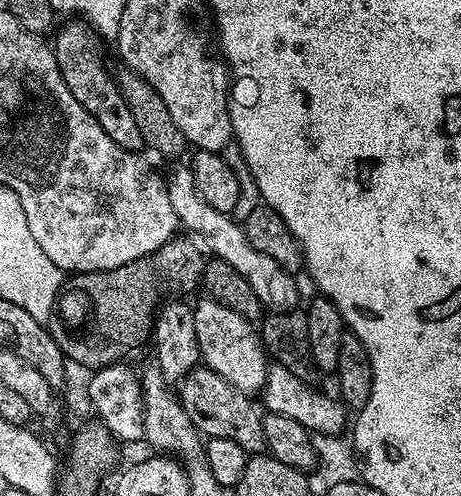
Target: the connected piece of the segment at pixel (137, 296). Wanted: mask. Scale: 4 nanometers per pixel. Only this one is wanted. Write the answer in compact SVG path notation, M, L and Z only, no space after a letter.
M178 234L166 244L162 244L160 250L156 250L150 256L133 260L107 272L84 272L75 275L71 279L74 281L70 280L68 287L58 297L56 305L57 315L62 315L62 320L68 327L86 328L83 336L78 336L71 342L70 352L68 348L69 359L79 360L82 364L94 364L93 366L109 365L121 361L126 351L136 347L145 336L147 339L151 333L152 310L157 309L163 299L161 288L169 280L179 280L186 288L192 287L194 283L197 285L201 281L208 263L207 257L202 257L202 254L204 255L202 248L198 249L192 241L185 240L182 234Z

